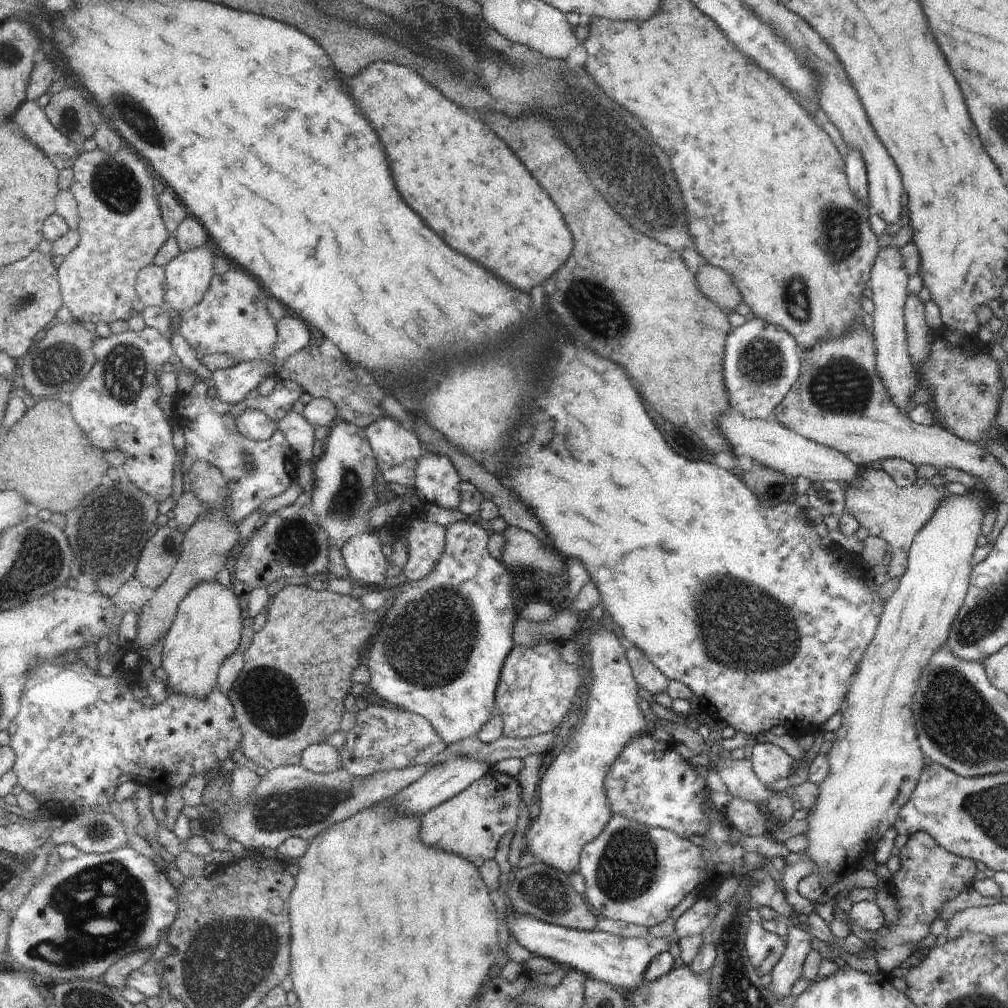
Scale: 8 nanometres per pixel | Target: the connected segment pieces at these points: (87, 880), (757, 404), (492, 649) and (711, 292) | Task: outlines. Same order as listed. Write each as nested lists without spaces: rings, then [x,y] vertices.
[[[132,847],[120,848],[114,852],[101,855],[88,855],[81,853],[75,859],[63,859],[53,869],[49,869],[34,887],[29,895],[24,899],[24,903],[18,907],[18,912],[10,929],[10,942],[8,950],[12,961],[16,961],[30,970],[34,970],[44,979],[54,982],[77,981],[77,980],[102,980],[110,972],[114,964],[118,964],[122,958],[132,956],[140,950],[155,950],[160,944],[162,932],[174,926],[174,921],[178,920],[180,913],[180,889],[174,886],[174,882],[166,875],[166,870],[161,870],[156,866],[156,862],[149,857],[144,857],[140,852]]]
[[[754,316],[728,332],[723,379],[731,411],[740,412],[749,419],[772,418],[772,411],[784,400],[800,376],[802,354],[803,351],[784,328],[772,326]]]
[[[466,520],[454,522],[447,527],[447,551],[444,554],[444,558],[440,560],[440,564],[436,566],[436,570],[424,580],[415,582],[414,584],[408,582],[397,595],[389,596],[389,601],[385,608],[384,626],[380,630],[380,636],[378,636],[376,644],[372,646],[372,650],[370,650],[370,654],[367,656],[365,664],[371,672],[369,685],[381,698],[392,702],[392,704],[421,714],[424,718],[430,720],[432,726],[440,732],[440,736],[448,742],[448,746],[452,746],[452,744],[456,744],[460,740],[478,736],[497,712],[496,698],[498,696],[496,694],[498,693],[500,676],[502,676],[502,668],[504,668],[510,652],[516,646],[514,632],[516,632],[516,622],[520,620],[520,609],[518,610],[518,606],[516,606],[514,578],[512,577],[511,569],[505,565],[503,560],[496,558],[490,552],[492,533],[487,529],[487,526],[483,526],[482,524],[476,525]]]
[[[707,263],[699,266],[696,272],[696,284],[699,284],[700,292],[719,304],[720,308],[729,308],[734,312],[734,308],[742,304],[743,296],[740,296],[731,273]]]

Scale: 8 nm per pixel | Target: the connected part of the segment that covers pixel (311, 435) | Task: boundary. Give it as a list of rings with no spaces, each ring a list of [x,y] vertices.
[[[292,410],[286,418],[279,423],[279,428],[286,432],[292,448],[298,452],[303,461],[314,464],[314,444],[316,444],[316,427],[306,420],[298,410]]]

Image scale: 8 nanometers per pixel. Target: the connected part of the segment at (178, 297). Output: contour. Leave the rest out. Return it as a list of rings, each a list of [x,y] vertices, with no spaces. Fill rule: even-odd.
[[[208,246],[183,252],[167,267],[166,304],[178,313],[196,308],[211,290],[216,254]]]

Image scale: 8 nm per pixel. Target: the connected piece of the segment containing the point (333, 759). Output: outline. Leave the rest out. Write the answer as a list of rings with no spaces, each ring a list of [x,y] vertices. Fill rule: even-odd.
[[[331,743],[313,744],[304,752],[304,768],[318,774],[332,774],[344,766],[344,758],[340,748]]]

